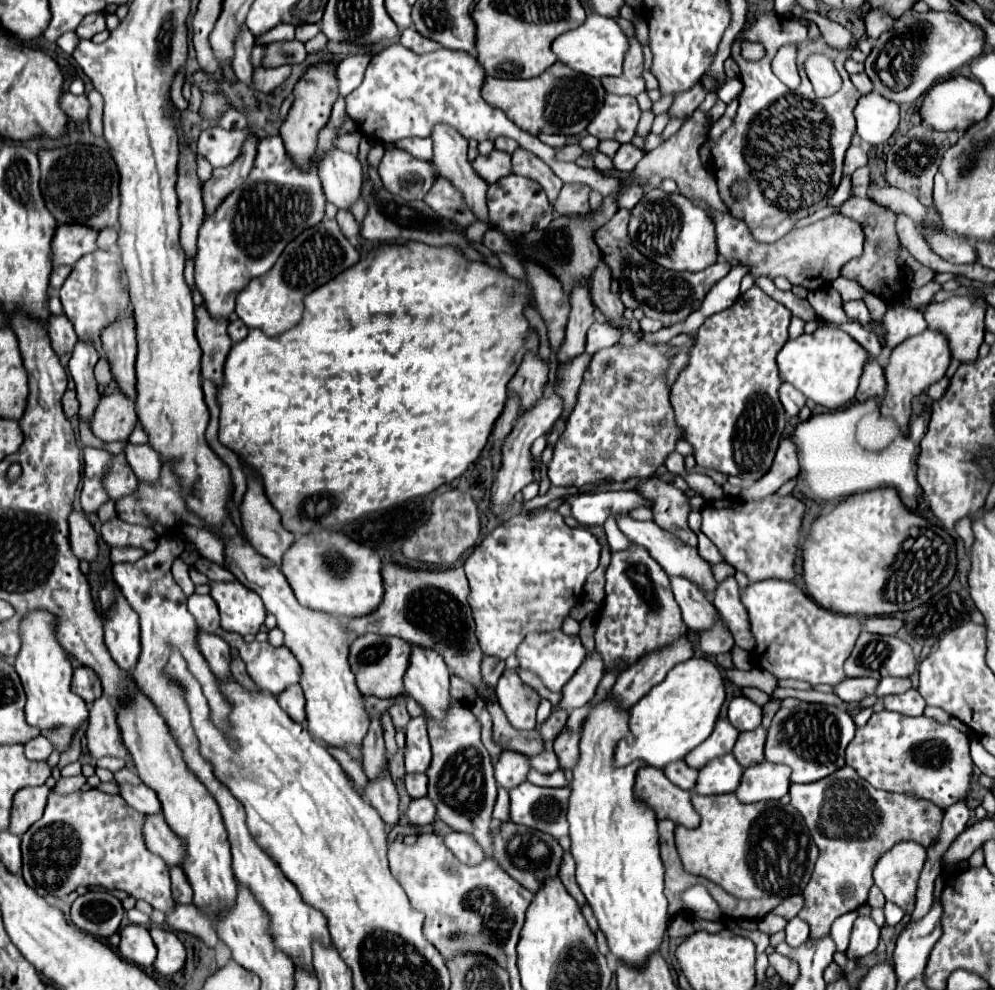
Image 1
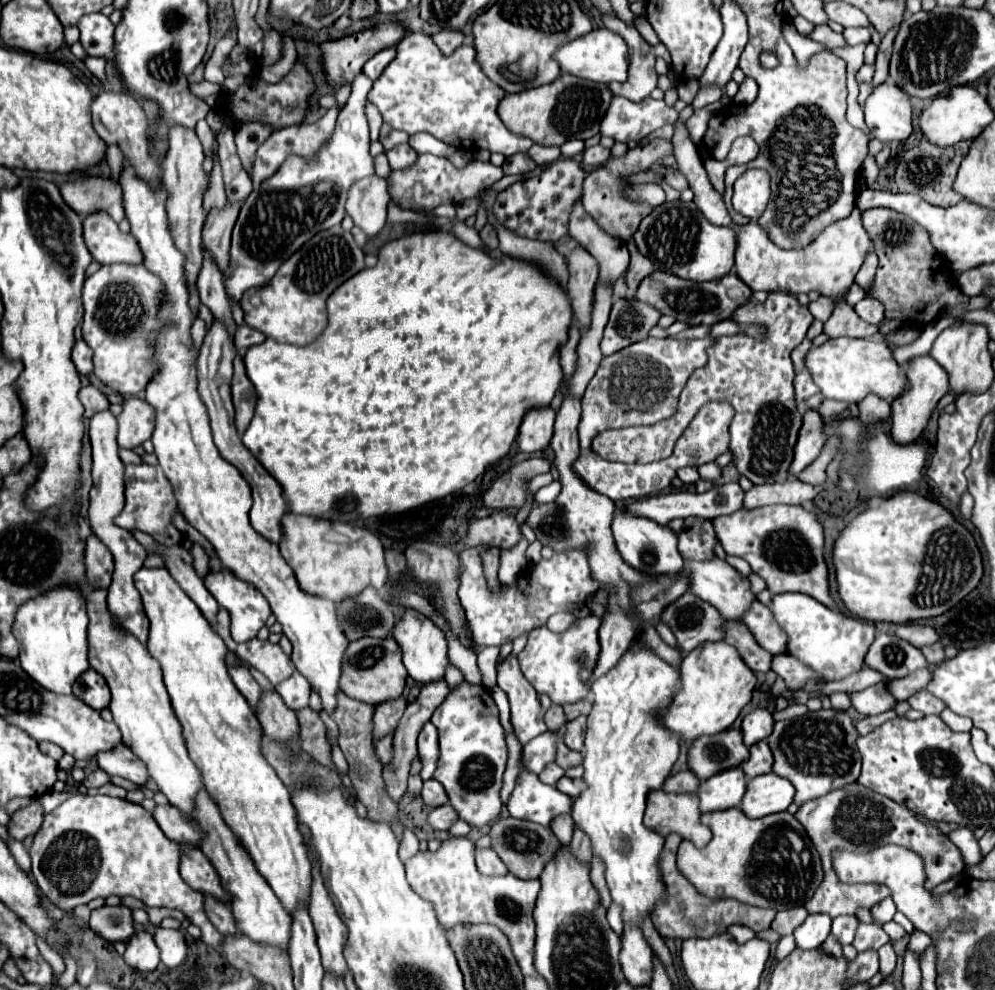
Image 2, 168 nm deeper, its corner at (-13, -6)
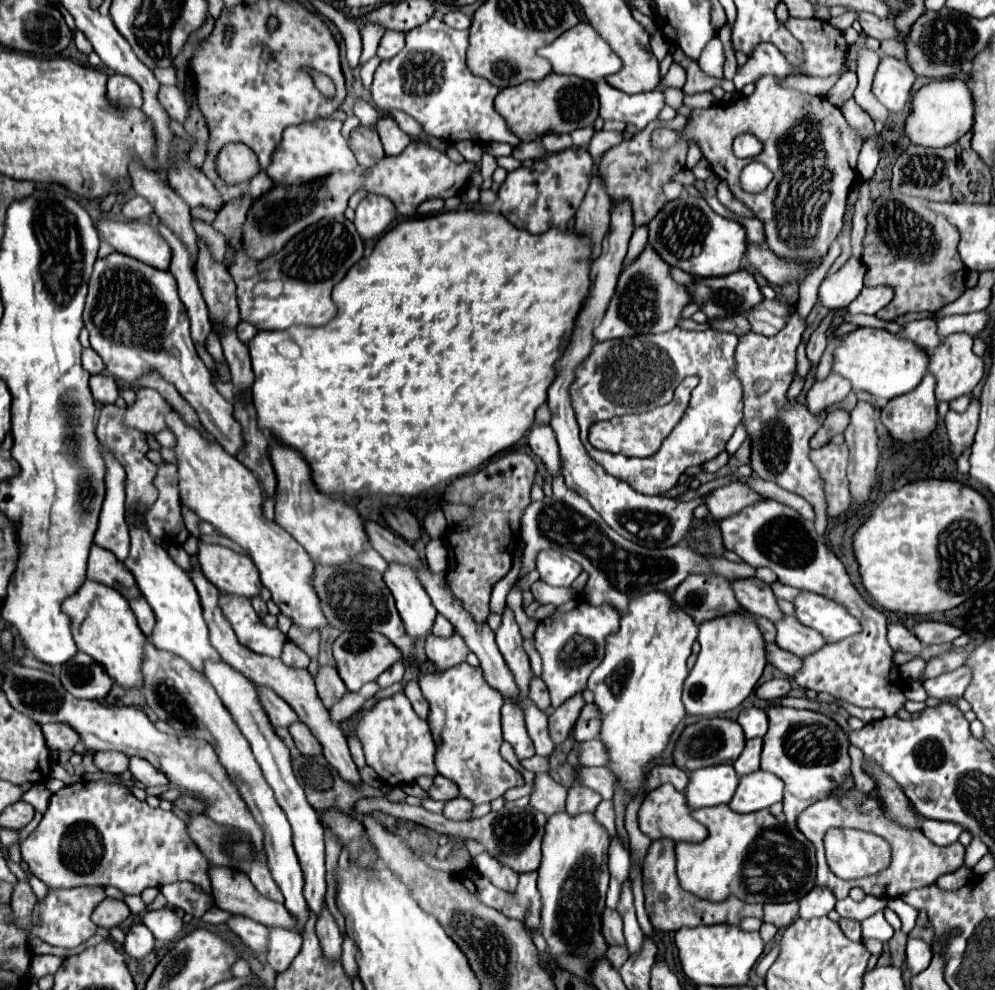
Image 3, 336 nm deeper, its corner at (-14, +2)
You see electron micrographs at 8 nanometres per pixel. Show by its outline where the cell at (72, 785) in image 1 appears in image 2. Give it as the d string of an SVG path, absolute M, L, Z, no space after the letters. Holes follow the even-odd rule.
M95 769L93 773L89 773L89 777L83 781L83 785L87 789L97 789L97 787L101 787L105 783L109 783L109 775L105 771L101 771L101 769Z

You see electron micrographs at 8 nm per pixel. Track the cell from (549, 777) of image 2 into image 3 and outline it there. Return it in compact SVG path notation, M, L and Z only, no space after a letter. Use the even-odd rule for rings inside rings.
M534 755L534 757L530 757L530 759L522 759L522 761L520 761L520 767L526 769L526 771L530 771L530 773L548 773L550 763L548 763L546 757Z

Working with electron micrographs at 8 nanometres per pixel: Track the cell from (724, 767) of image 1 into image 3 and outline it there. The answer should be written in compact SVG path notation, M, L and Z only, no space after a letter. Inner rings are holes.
M712 765L690 775L684 791L690 809L728 803L738 787L738 775L732 765Z

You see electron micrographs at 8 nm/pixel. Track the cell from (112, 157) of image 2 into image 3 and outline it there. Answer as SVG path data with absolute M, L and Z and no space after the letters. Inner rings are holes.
M100 217L98 231L118 253L140 259L156 269L168 269L172 249L156 227L148 223L112 221L108 217Z

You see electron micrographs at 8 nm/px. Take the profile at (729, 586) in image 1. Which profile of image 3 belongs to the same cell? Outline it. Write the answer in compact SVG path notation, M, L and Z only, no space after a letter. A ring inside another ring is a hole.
M784 617L782 621L776 623L778 637L776 643L780 649L790 651L804 659L804 655L812 655L820 651L820 647L826 645L826 639L808 627L804 627L796 617Z

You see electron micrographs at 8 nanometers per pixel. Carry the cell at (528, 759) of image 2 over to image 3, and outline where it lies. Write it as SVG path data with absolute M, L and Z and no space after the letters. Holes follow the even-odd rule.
M580 691L572 699L566 699L558 709L554 709L550 713L548 727L550 727L552 741L556 745L560 745L568 737L568 733L574 727L574 723L576 723L576 719L578 719L578 715L580 715L580 711L582 711L584 705L586 705L586 701L584 701L582 691Z

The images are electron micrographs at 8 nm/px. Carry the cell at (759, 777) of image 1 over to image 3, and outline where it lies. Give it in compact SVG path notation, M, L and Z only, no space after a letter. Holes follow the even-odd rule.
M754 771L750 775L740 777L734 797L728 807L736 813L754 813L760 809L768 809L772 803L782 801L784 783L766 771Z

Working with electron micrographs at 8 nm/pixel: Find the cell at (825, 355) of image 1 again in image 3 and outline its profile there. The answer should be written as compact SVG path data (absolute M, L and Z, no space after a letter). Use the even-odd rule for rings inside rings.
M862 327L846 335L844 341L836 347L832 371L846 377L852 383L854 391L866 391L874 395L880 403L886 403L892 397L916 389L916 385L926 375L928 359L930 355L922 347L916 347L910 339L904 339L902 333Z

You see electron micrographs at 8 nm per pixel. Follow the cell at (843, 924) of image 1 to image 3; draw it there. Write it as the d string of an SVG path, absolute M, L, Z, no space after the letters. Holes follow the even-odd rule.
M878 911L876 915L862 921L862 937L876 937L880 941L888 941L894 935L894 929L884 919L884 913Z

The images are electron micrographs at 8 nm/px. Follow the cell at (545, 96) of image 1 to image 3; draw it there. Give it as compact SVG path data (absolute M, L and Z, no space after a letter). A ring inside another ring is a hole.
M550 73L542 81L526 81L516 87L506 87L498 93L494 105L520 141L536 141L546 133L572 133L598 119L598 95L594 83L558 73Z

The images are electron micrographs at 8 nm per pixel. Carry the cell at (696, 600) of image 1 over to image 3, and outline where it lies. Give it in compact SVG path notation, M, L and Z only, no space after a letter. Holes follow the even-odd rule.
M768 645L766 649L768 649L768 661L772 665L776 665L784 675L794 677L794 673L800 671L800 663L802 663L800 657L792 655L792 653L784 651L784 649L780 649L778 645Z

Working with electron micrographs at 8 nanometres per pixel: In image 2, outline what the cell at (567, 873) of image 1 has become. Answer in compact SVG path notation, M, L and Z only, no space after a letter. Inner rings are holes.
M575 827L575 833L573 833L573 841L569 843L569 851L581 859L581 863L589 865L591 867L591 851L589 851L589 841L587 841L587 835L583 831L579 831Z

